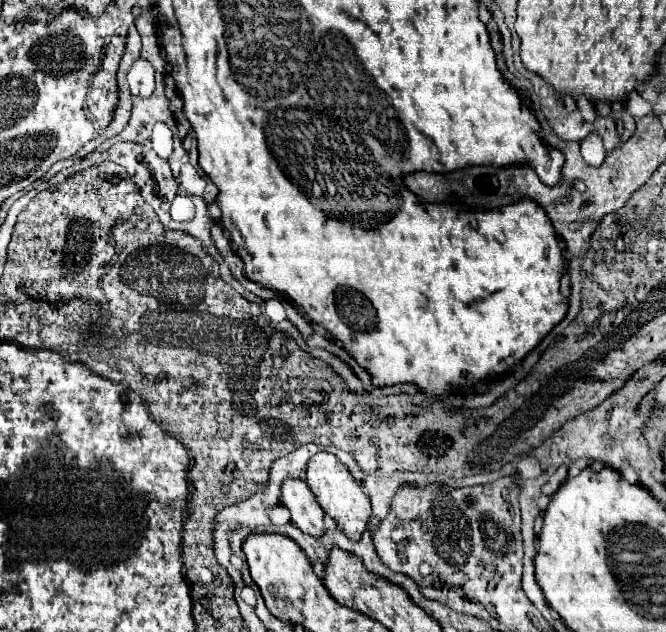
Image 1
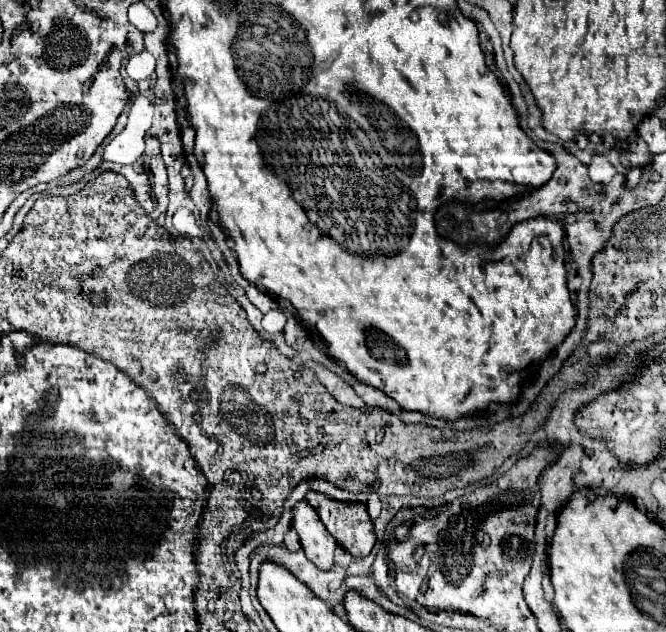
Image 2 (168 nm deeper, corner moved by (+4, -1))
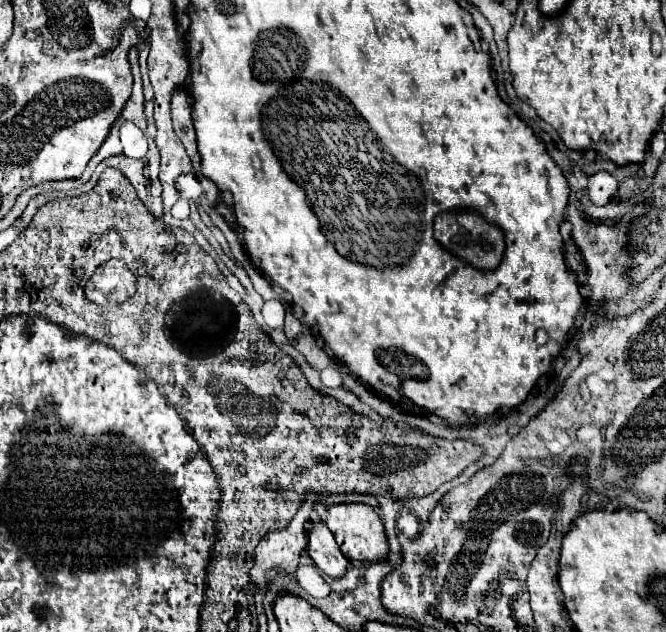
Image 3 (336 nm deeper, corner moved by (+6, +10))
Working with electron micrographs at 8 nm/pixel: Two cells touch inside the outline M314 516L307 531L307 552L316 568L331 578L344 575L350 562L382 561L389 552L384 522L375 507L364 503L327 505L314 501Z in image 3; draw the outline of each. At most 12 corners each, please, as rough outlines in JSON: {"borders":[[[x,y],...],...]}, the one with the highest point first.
{"borders":[[[314,501],[349,562],[382,561],[384,522],[364,503]],[[316,517],[307,552],[316,568],[342,577],[350,563],[334,534]]]}

